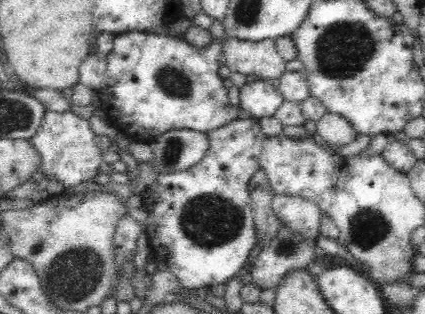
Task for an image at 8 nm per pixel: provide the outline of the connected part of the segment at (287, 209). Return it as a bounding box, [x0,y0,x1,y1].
[272,194,322,239]

